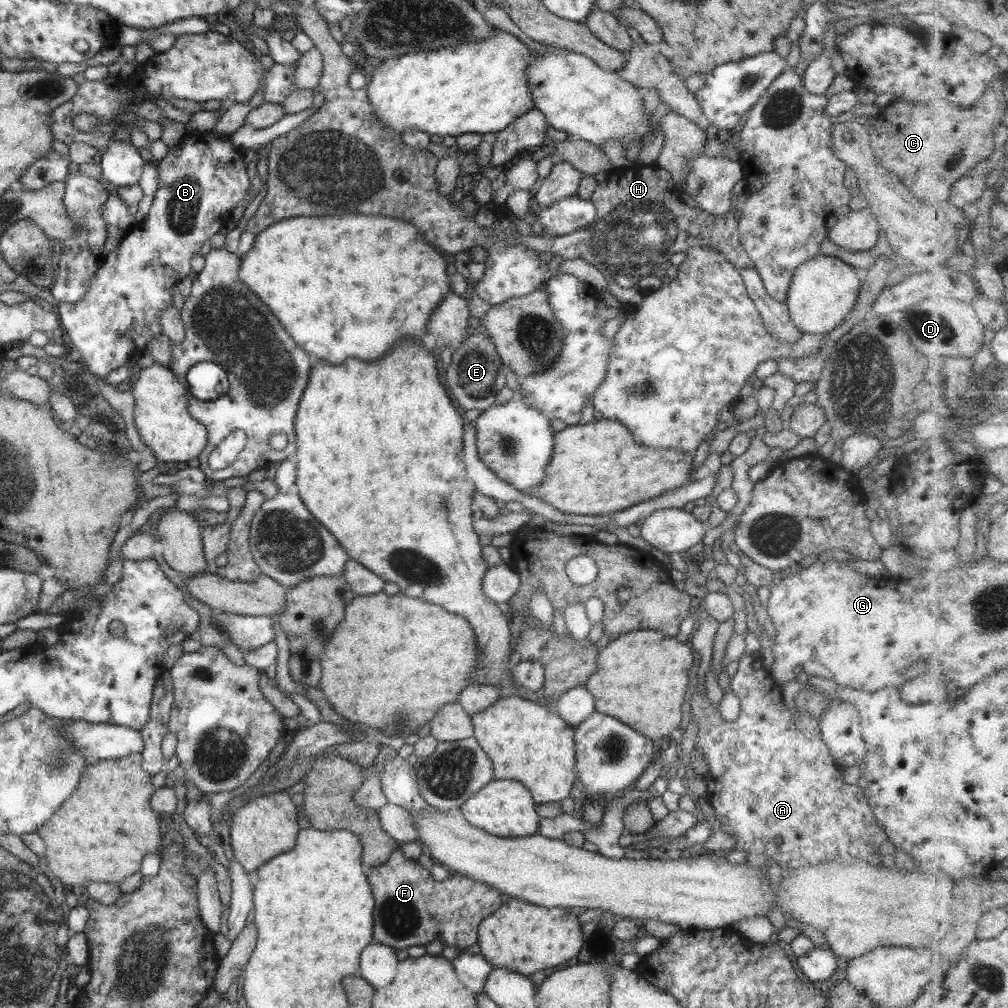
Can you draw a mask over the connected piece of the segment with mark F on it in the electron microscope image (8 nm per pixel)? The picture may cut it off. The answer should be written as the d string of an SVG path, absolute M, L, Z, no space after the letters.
M400 846L393 848L389 858L381 866L364 869L374 899L372 940L399 951L409 946L425 946L432 940L439 940L443 946L465 950L478 939L477 929L481 920L496 912L501 904L499 891L482 882L459 873L449 873L443 881L435 881L427 869L414 859L408 859Z

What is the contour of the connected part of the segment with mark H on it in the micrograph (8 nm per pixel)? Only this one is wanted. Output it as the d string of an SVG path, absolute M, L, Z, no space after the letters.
M634 163L630 166L621 166L612 168L602 182L596 184L595 190L591 195L590 201L596 208L596 217L592 224L585 228L560 236L551 237L542 233L525 237L519 235L521 244L525 244L535 252L549 252L552 256L561 256L562 260L573 260L573 258L583 258L587 264L591 264L597 270L608 270L609 274L621 273L623 276L639 278L636 286L641 289L659 289L662 286L661 280L655 276L649 275L649 272L655 267L667 265L670 256L677 252L687 252L689 248L695 246L705 246L713 249L713 252L721 252L723 258L733 264L739 276L742 278L747 297L752 301L754 308L760 315L765 331L776 340L783 343L791 343L798 340L799 330L791 323L788 309L784 303L779 303L770 298L765 293L765 288L757 274L751 259L745 254L744 248L740 242L738 232L738 216L733 212L725 212L721 216L713 216L699 207L688 207L681 201L681 191L671 179L671 175L665 169L655 165L640 165Z

